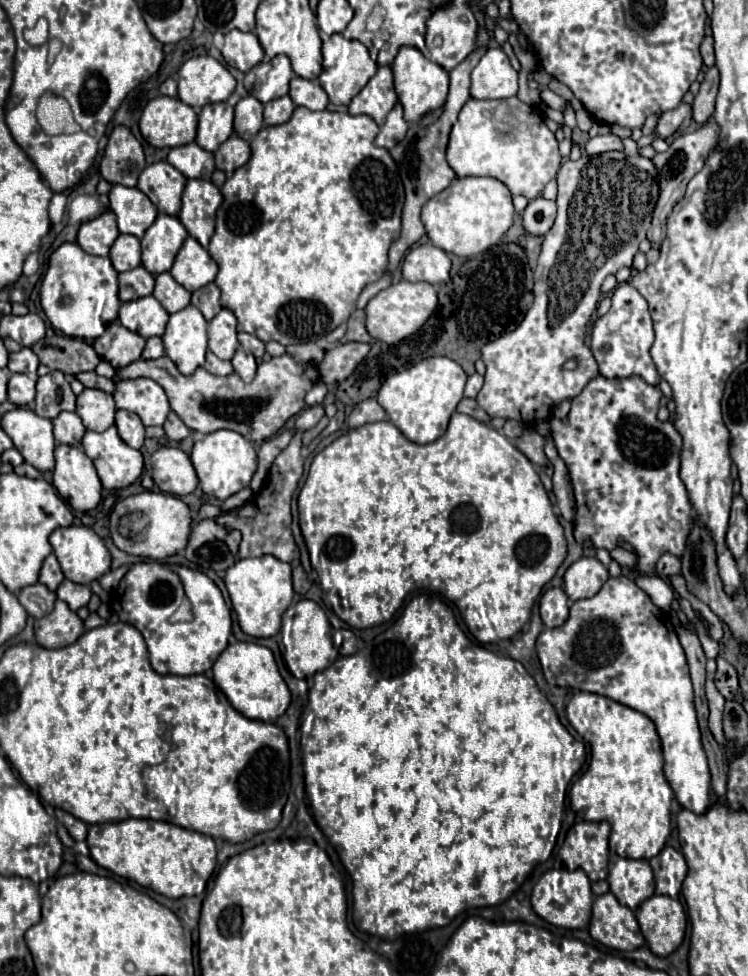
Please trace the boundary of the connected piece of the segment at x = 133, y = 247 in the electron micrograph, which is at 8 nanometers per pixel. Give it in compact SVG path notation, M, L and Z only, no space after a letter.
M120 234L110 248L112 266L118 272L126 272L140 266L140 240L130 234Z

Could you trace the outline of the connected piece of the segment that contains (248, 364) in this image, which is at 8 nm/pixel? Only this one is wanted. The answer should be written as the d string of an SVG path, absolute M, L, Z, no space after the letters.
M242 348L236 350L234 358L232 358L232 366L234 372L244 380L244 382L252 382L256 376L256 360L250 352L244 352Z

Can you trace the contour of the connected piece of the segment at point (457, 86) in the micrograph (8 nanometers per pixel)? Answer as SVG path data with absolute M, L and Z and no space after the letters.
M478 28L478 36L476 36L476 44L474 44L474 50L466 56L466 60L462 60L452 72L450 72L450 94L448 94L448 100L444 104L444 114L430 126L410 126L406 138L402 142L398 142L390 154L400 170L400 180L404 184L404 192L406 192L406 202L404 202L404 210L402 210L402 234L400 238L390 246L390 252L388 252L388 266L386 266L386 272L394 274L402 256L406 254L406 250L418 242L422 236L424 236L424 224L420 220L420 210L422 206L432 198L436 196L438 192L442 192L454 178L454 170L448 166L446 162L446 146L448 146L448 136L450 136L450 130L452 130L452 124L462 108L462 104L466 104L466 100L470 98L470 72L474 70L474 66L478 64L478 60L484 56L486 52L486 46L490 42L490 34L486 28Z

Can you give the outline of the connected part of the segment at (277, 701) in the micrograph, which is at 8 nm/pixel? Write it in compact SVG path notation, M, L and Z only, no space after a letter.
M234 640L228 644L222 656L214 662L212 672L214 672L214 682L224 692L232 708L246 718L274 722L278 716L286 712L290 704L290 690L278 672L272 650L266 646Z

